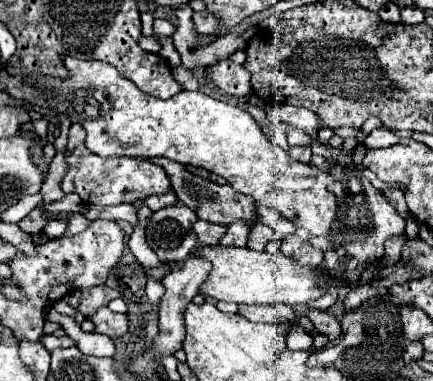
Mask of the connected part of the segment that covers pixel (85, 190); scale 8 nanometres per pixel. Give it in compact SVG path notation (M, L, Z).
M71 125L69 131L69 171L61 181L61 189L65 193L77 193L83 203L93 205L117 205L117 203L133 203L137 199L145 199L149 195L159 195L171 189L171 183L165 171L159 165L153 165L147 159L133 157L99 157L85 147L85 129L81 125Z

